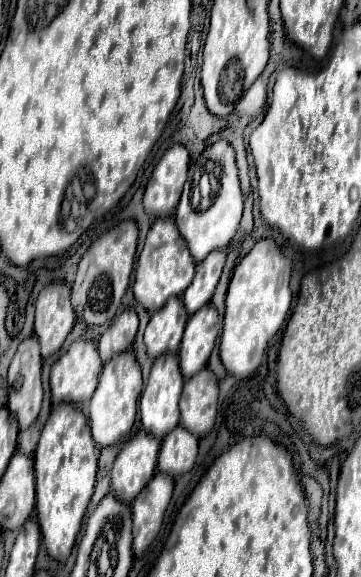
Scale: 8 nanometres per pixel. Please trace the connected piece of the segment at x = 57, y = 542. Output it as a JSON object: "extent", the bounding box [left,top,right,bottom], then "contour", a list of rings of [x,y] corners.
{"extent":[34,403,98,561],"contour":[[[68,403],[58,405],[46,421],[34,453],[38,523],[46,551],[56,561],[66,561],[74,547],[82,517],[94,491],[96,461],[98,449],[90,435],[86,415],[78,407],[72,407]]]}

